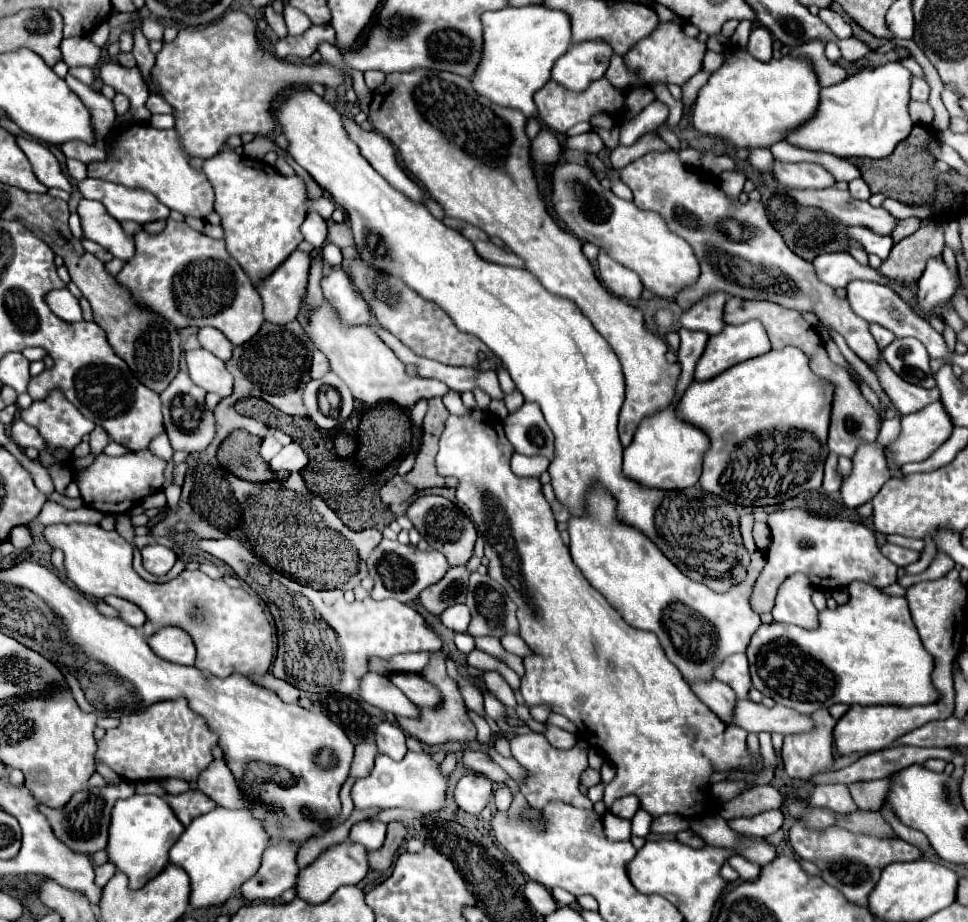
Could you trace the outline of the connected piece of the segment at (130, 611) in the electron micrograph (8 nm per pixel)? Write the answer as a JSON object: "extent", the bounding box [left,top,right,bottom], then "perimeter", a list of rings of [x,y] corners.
{"extent":[104,597,146,627],"perimeter":[[[106,597],[104,599],[108,605],[116,607],[120,611],[120,617],[132,625],[132,627],[142,627],[144,621],[146,621],[146,615],[142,613],[142,609],[138,609],[138,605],[126,601],[126,599],[118,599],[118,597]]]}

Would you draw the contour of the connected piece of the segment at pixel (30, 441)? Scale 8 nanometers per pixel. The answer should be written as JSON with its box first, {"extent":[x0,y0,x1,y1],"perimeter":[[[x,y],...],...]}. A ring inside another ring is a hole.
{"extent":[12,417,48,451],"perimeter":[[[20,417],[12,425],[12,437],[22,449],[26,449],[26,447],[36,447],[38,451],[46,451],[48,449],[46,441],[40,437],[40,433],[34,427],[26,425]]]}

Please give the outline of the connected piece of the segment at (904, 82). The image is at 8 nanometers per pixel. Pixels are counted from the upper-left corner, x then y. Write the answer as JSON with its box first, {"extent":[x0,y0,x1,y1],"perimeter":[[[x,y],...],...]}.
{"extent":[786,63,912,157],"perimeter":[[[886,63],[876,69],[862,69],[832,87],[824,87],[816,115],[790,133],[786,141],[836,157],[888,157],[912,131],[908,113],[910,81],[912,73],[902,63]]]}

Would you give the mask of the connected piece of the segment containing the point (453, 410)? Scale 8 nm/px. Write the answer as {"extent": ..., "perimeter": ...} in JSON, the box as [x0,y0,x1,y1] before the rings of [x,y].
{"extent":[442,391,467,416],"perimeter":[[[450,391],[442,397],[442,401],[451,414],[463,416],[467,413],[467,409],[462,403],[460,394],[457,392]]]}

